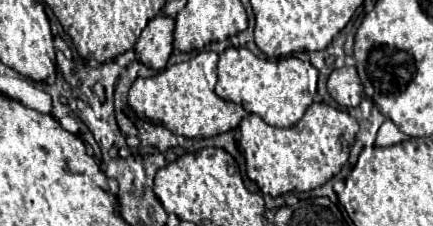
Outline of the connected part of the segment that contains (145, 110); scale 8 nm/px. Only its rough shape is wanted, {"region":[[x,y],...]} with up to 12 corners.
{"region":[[204,51],[138,77],[138,117],[196,141],[248,113],[214,93],[218,55]]}

